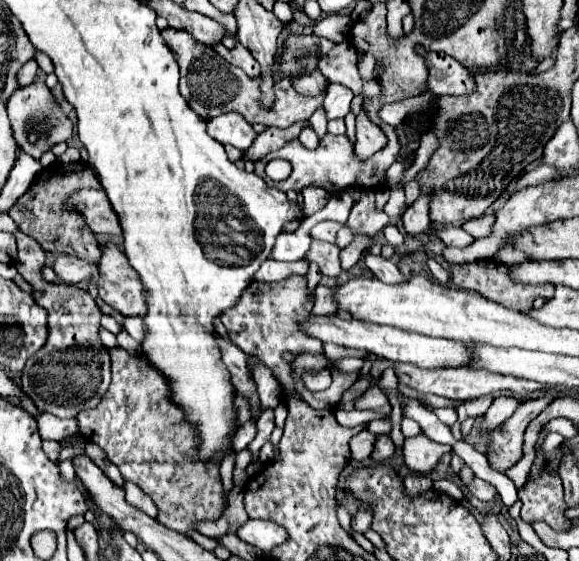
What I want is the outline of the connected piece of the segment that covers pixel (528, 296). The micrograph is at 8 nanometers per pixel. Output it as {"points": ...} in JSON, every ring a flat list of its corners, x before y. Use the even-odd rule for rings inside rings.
{"points":[[478,261,478,263,466,263,466,265,452,265,452,281,468,291,478,291,484,297,490,297,492,301,498,301,504,307,512,307,514,311,526,311,530,309,536,295,542,295,544,299,550,299,554,295,552,285,520,285,514,283,508,277,508,267,494,263,494,261]]}

